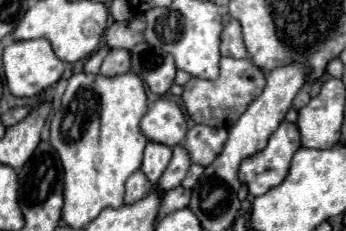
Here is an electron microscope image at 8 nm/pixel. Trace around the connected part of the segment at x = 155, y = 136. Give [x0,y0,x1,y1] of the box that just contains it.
[140,97,188,147]

